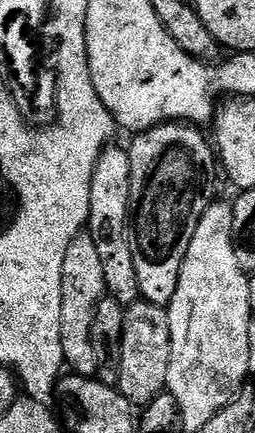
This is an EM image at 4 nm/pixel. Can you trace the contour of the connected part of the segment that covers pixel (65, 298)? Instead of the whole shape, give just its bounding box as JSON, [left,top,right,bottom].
[60,230,107,376]

